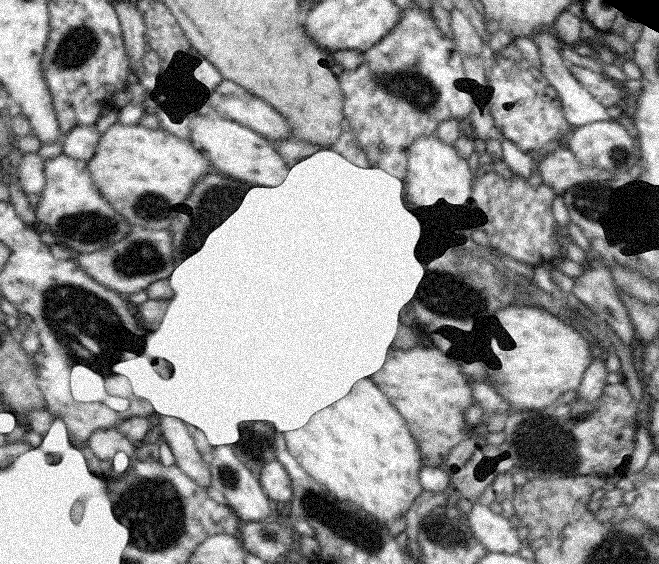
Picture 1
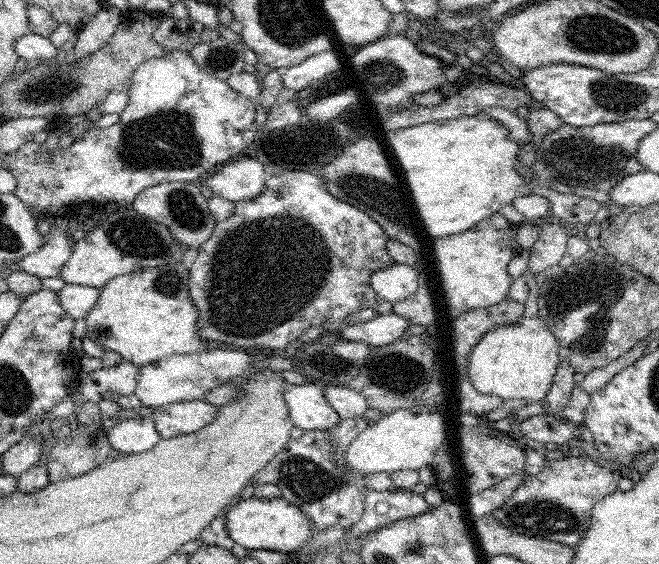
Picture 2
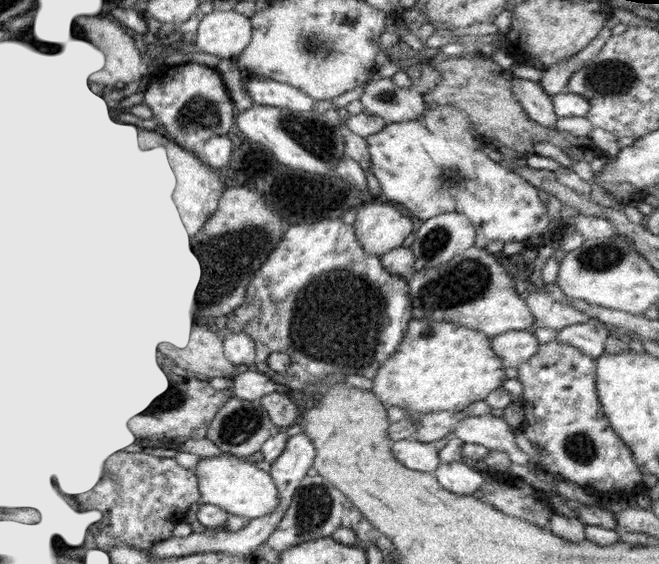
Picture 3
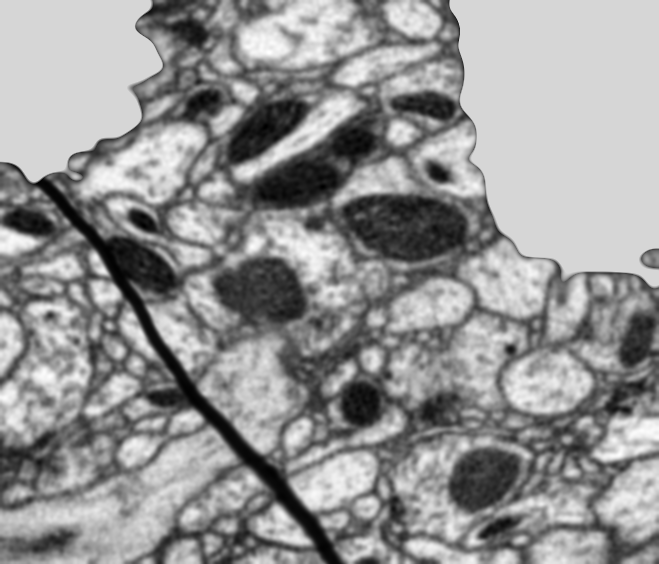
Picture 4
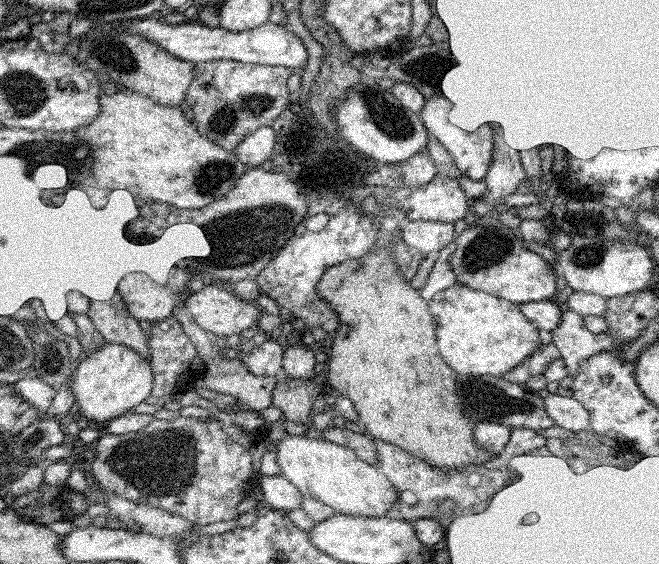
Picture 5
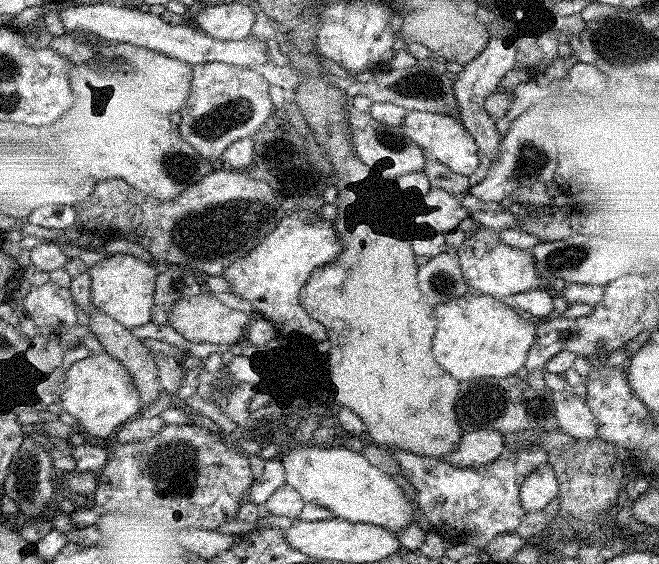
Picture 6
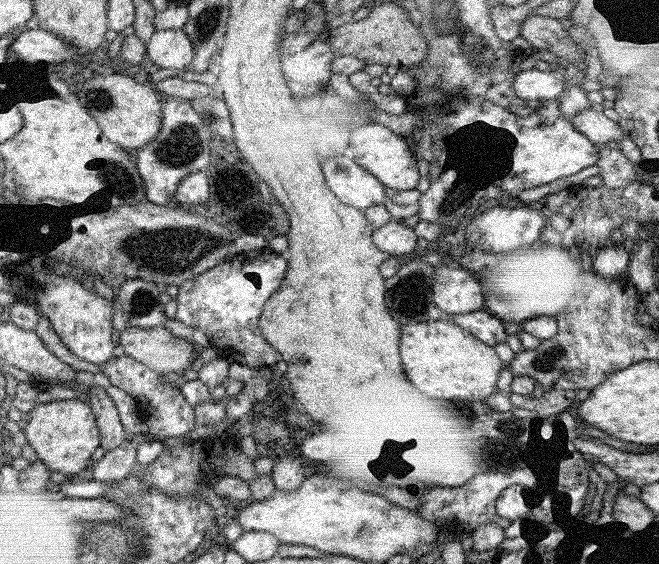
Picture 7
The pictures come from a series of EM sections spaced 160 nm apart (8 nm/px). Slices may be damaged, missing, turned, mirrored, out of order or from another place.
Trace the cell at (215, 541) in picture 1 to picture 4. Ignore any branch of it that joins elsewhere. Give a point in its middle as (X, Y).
(419, 18)

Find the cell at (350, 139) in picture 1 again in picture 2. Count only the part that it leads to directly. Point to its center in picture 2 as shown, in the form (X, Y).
(308, 409)

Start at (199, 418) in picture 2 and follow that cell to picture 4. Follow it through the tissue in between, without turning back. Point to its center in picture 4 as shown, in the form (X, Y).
(185, 421)

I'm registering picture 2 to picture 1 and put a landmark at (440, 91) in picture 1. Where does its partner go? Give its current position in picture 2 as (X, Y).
(356, 500)

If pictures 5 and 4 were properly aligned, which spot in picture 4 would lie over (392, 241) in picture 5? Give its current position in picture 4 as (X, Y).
(250, 269)

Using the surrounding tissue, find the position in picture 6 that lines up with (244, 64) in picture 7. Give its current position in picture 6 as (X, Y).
(295, 41)

